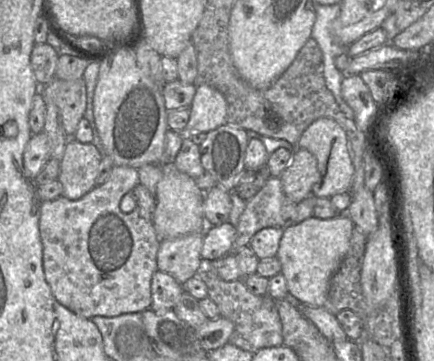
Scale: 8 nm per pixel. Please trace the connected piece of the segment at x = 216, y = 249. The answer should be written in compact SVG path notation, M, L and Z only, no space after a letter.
M229 222L207 227L204 231L201 258L203 262L221 259L232 252L236 227Z

